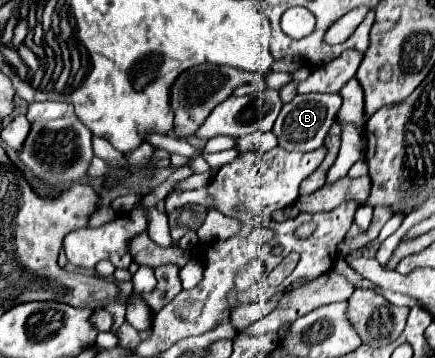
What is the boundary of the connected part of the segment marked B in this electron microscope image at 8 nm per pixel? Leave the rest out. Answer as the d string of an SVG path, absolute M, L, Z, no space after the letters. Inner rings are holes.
M304 94L304 96L296 96L290 104L282 106L282 112L280 112L278 120L274 122L272 132L276 134L278 144L284 150L300 150L300 152L316 150L324 144L326 132L334 124L334 116L336 116L340 106L342 106L340 94Z

